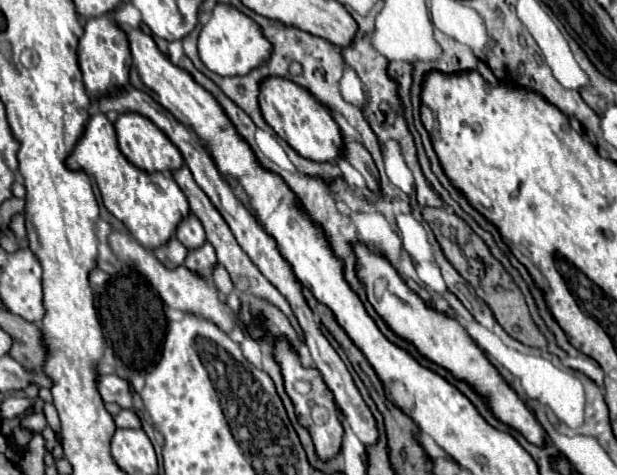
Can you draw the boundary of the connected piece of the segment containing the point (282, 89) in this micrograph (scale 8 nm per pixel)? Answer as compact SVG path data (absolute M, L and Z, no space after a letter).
M266 77L260 85L258 103L264 121L302 157L312 161L334 161L342 155L342 137L336 121L308 89L284 77Z

